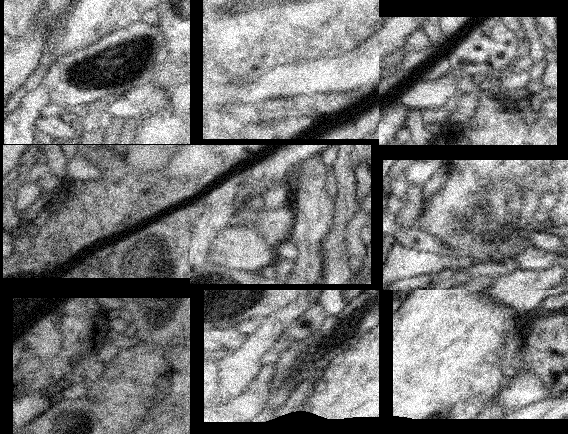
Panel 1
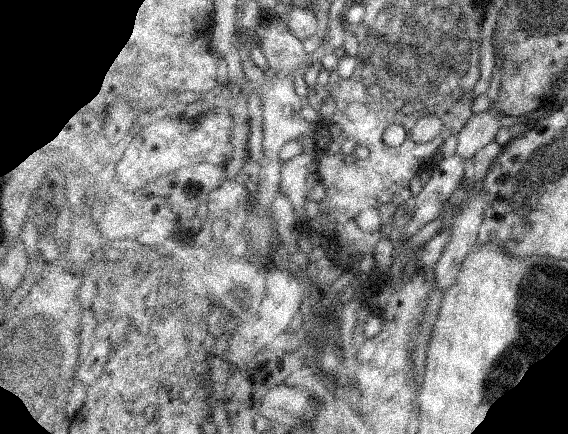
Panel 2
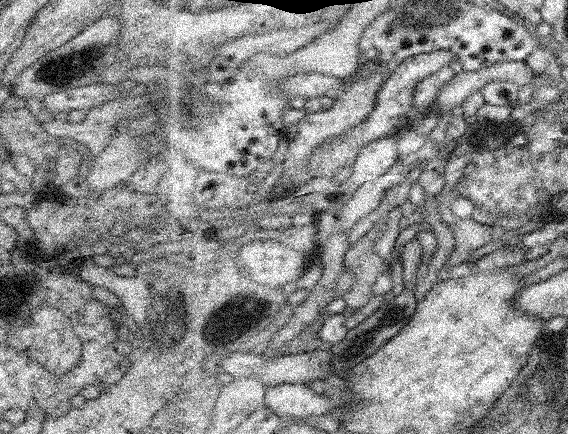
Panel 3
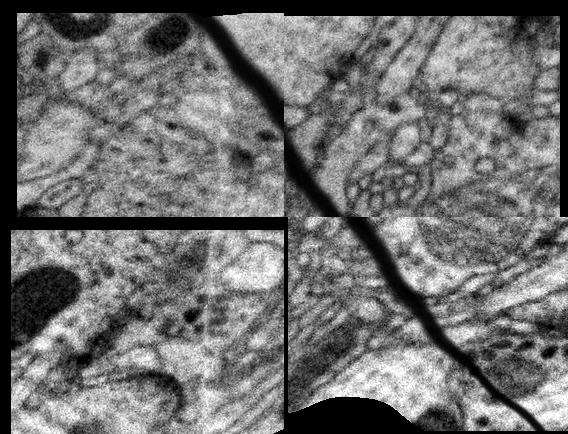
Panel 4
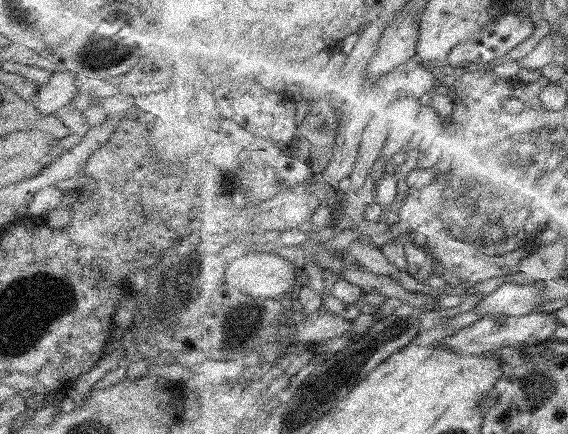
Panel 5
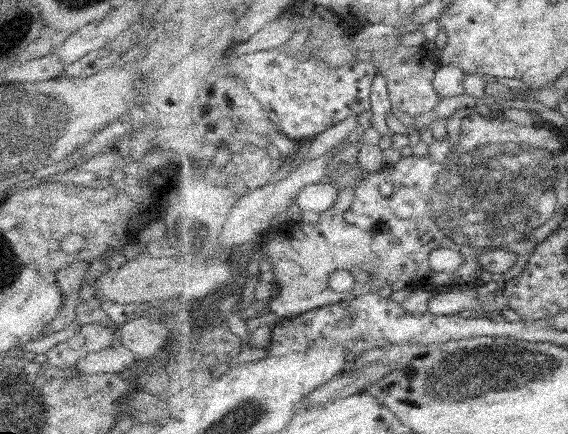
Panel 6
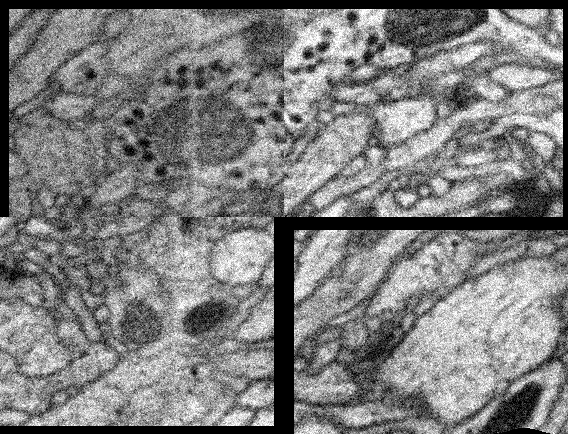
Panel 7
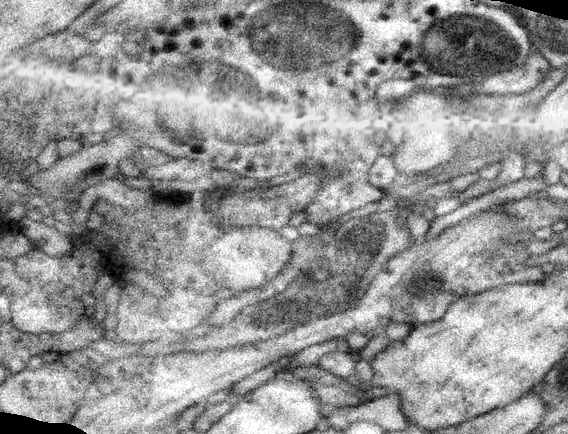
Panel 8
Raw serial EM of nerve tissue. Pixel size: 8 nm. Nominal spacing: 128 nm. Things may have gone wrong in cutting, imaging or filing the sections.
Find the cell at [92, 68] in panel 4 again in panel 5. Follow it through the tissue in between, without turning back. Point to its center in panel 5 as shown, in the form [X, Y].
[61, 88]

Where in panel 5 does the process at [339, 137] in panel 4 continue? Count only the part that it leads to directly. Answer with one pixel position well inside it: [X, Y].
[412, 79]

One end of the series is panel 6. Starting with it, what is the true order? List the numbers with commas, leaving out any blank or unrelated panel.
6, 2, 4, 5, 1, 3, 7, 8

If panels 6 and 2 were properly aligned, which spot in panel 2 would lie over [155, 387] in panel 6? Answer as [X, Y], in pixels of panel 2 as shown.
[316, 428]

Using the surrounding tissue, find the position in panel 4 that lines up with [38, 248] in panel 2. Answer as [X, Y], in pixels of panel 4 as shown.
[122, 61]

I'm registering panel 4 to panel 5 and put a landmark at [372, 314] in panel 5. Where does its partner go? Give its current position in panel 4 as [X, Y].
[373, 286]

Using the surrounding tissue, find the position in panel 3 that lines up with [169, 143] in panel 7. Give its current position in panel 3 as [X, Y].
[149, 136]

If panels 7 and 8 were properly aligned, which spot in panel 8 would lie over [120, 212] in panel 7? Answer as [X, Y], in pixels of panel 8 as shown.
[129, 166]

